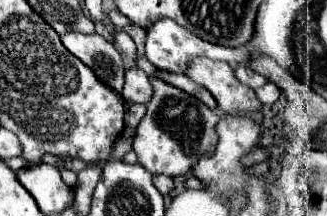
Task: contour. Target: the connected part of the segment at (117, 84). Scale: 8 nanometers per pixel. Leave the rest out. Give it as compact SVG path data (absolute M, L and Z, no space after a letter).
M67 32L61 36L63 46L75 54L81 62L85 62L99 80L107 82L113 90L121 92L125 66L121 66L121 54L113 42L99 34L79 34Z

